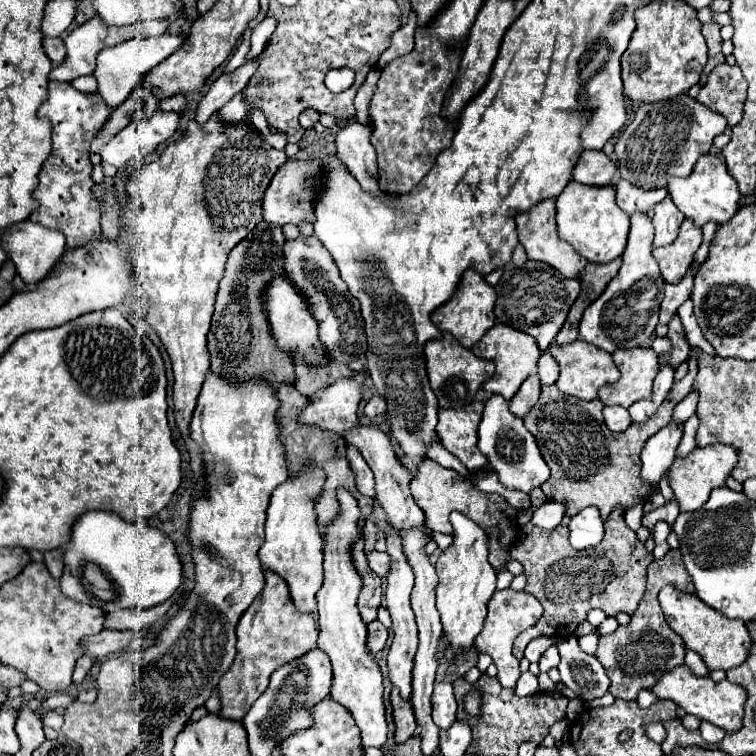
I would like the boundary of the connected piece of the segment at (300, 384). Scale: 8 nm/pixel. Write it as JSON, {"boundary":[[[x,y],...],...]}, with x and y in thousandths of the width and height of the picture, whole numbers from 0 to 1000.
{"boundary":[[[390,474],[390,513],[401,521],[401,524],[411,524],[414,519],[419,519],[427,511],[440,508],[446,500],[456,500],[464,497],[464,489],[456,481],[448,479],[438,479],[433,484],[425,487],[409,487],[403,481],[398,481]]]}

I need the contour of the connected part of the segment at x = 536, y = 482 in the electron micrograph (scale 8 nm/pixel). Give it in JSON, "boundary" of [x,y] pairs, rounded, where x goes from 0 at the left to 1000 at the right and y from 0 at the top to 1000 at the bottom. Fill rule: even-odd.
{"boundary":[[[652,524],[642,532],[639,556],[634,561],[634,595],[655,619],[660,638],[673,648],[700,653],[705,646],[713,646],[726,632],[726,616],[721,614],[705,574],[692,563],[689,553],[673,545],[671,529],[665,524]]]}

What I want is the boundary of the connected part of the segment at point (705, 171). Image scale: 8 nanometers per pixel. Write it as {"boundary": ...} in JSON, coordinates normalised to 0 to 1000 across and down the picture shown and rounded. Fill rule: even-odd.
{"boundary":[[[943,204],[927,206],[922,212],[914,233],[898,235],[898,238],[885,238],[882,251],[888,254],[888,262],[890,262],[893,272],[909,288],[914,288],[922,302],[927,302],[935,294],[959,296],[978,278],[978,262],[980,262],[980,257],[978,257],[978,249],[972,243],[972,235],[962,228],[959,214],[951,206],[943,206]]]}

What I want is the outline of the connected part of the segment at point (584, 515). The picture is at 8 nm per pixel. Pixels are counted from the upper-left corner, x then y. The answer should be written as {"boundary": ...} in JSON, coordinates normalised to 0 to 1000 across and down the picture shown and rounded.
{"boundary":[[[779,669],[761,680],[753,690],[753,704],[753,720],[761,728],[774,728],[792,720],[798,712],[798,688],[792,685],[792,675]]]}

